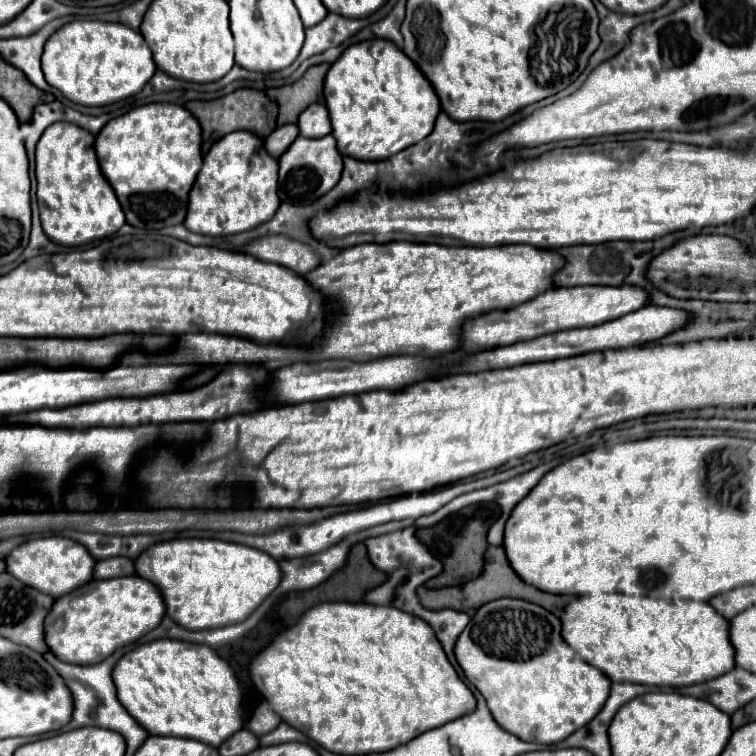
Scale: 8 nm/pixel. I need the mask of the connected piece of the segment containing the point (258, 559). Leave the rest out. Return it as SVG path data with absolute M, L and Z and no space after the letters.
M177 538L147 548L135 560L137 574L153 582L167 604L167 616L187 630L221 628L249 618L279 586L283 572L263 550L223 540Z

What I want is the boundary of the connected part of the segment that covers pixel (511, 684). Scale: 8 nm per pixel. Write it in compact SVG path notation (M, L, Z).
M501 598L483 604L459 636L455 656L469 682L473 682L473 686L485 696L499 726L527 742L555 744L565 740L599 714L611 692L611 680L599 668L579 658L563 640L561 620L543 606L525 600Z

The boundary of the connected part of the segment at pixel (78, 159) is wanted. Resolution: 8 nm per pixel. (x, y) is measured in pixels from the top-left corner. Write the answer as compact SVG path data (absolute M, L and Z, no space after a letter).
M51 124L37 146L37 202L41 226L47 238L61 246L83 246L93 240L113 236L123 224L125 216L111 184L99 170L95 156L95 136L75 124Z

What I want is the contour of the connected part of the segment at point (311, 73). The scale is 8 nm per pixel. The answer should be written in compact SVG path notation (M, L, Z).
M329 64L311 66L295 84L279 88L277 106L279 106L279 118L277 126L281 124L295 124L299 114L313 102L321 100L323 94L323 78L329 70Z

